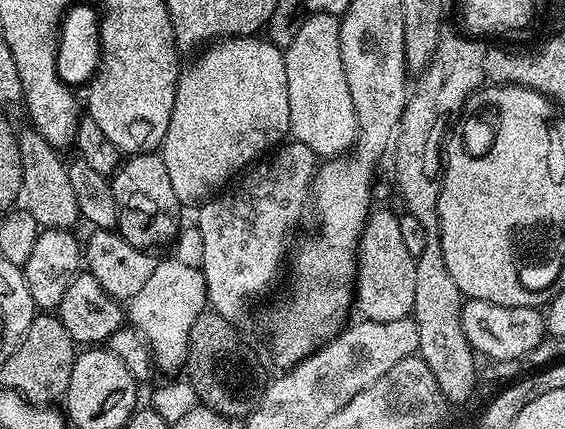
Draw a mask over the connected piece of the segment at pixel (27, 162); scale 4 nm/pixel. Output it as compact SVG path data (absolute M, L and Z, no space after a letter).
M26 125L22 130L19 129L17 133L17 146L20 149L21 159L21 178L22 178L22 194L23 201L25 197L25 208L28 210L30 215L36 219L38 226L42 228L50 229L71 229L74 228L74 224L80 220L79 207L77 199L69 180L69 175L65 161L61 161L62 157L58 150L54 149L52 145L47 143L43 139L42 135L32 125Z

